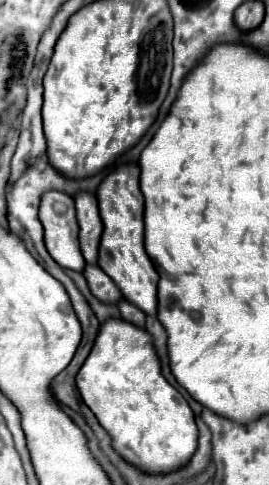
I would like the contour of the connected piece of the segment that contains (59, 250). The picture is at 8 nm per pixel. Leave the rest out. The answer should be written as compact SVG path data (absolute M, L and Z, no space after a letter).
M49 191L43 195L39 219L45 227L45 247L49 255L63 267L81 273L85 267L79 243L77 243L77 217L75 203L69 195Z

